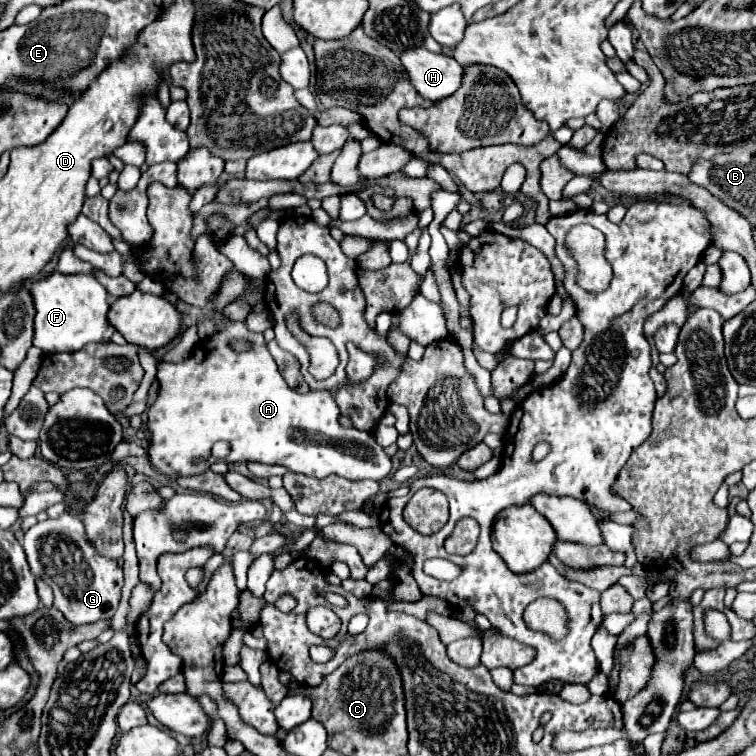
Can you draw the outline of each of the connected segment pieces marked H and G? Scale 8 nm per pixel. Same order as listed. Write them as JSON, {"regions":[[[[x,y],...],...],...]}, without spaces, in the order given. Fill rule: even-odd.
{"regions":[[[[412,48],[412,50],[400,52],[398,58],[400,58],[400,62],[402,62],[402,66],[410,78],[412,88],[426,100],[432,100],[432,102],[442,100],[460,88],[462,66],[446,54],[434,54],[434,52],[428,52],[426,48]]],[[[64,512],[56,520],[38,522],[22,540],[30,570],[40,576],[54,592],[54,606],[76,626],[108,620],[114,616],[124,584],[122,568],[116,560],[100,556],[84,534],[82,520]]]]}

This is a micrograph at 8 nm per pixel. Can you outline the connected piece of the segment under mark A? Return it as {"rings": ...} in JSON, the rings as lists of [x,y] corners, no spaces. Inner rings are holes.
{"rings":[[[226,322],[222,330],[216,330],[210,338],[198,342],[192,350],[192,356],[182,362],[160,362],[158,364],[158,398],[148,408],[148,426],[152,432],[150,442],[150,462],[164,474],[170,476],[192,476],[210,468],[216,458],[210,448],[218,440],[228,440],[232,450],[226,456],[226,462],[262,462],[262,464],[280,464],[290,472],[326,478],[330,474],[348,478],[348,480],[382,480],[390,474],[392,462],[384,454],[382,446],[368,432],[358,432],[340,424],[340,408],[330,390],[310,390],[300,394],[284,382],[276,362],[272,360],[266,340],[258,332],[248,332],[244,322]],[[232,338],[252,340],[252,350],[236,354],[228,346]]]}

